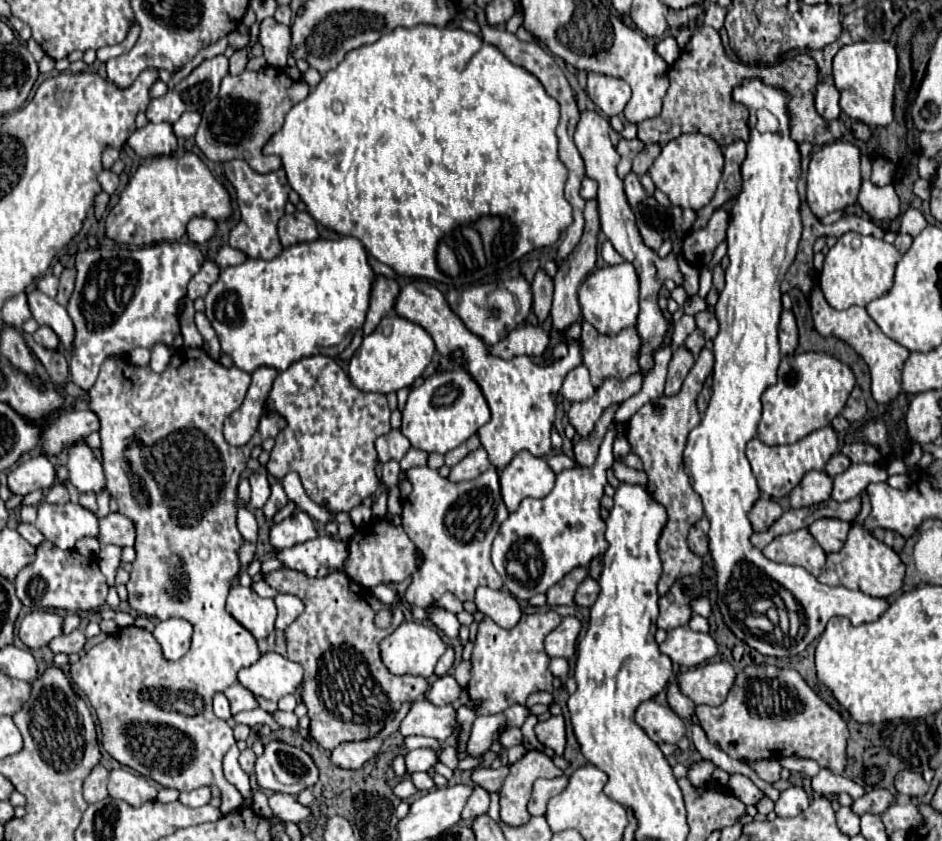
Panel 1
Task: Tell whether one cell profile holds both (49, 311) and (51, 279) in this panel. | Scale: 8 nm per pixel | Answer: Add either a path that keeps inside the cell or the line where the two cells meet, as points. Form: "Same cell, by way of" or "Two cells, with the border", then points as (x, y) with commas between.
Two cells, with the border (34, 287), (36, 289), (41, 290), (41, 292), (47, 294), (47, 296), (50, 296), (51, 298), (55, 299)

